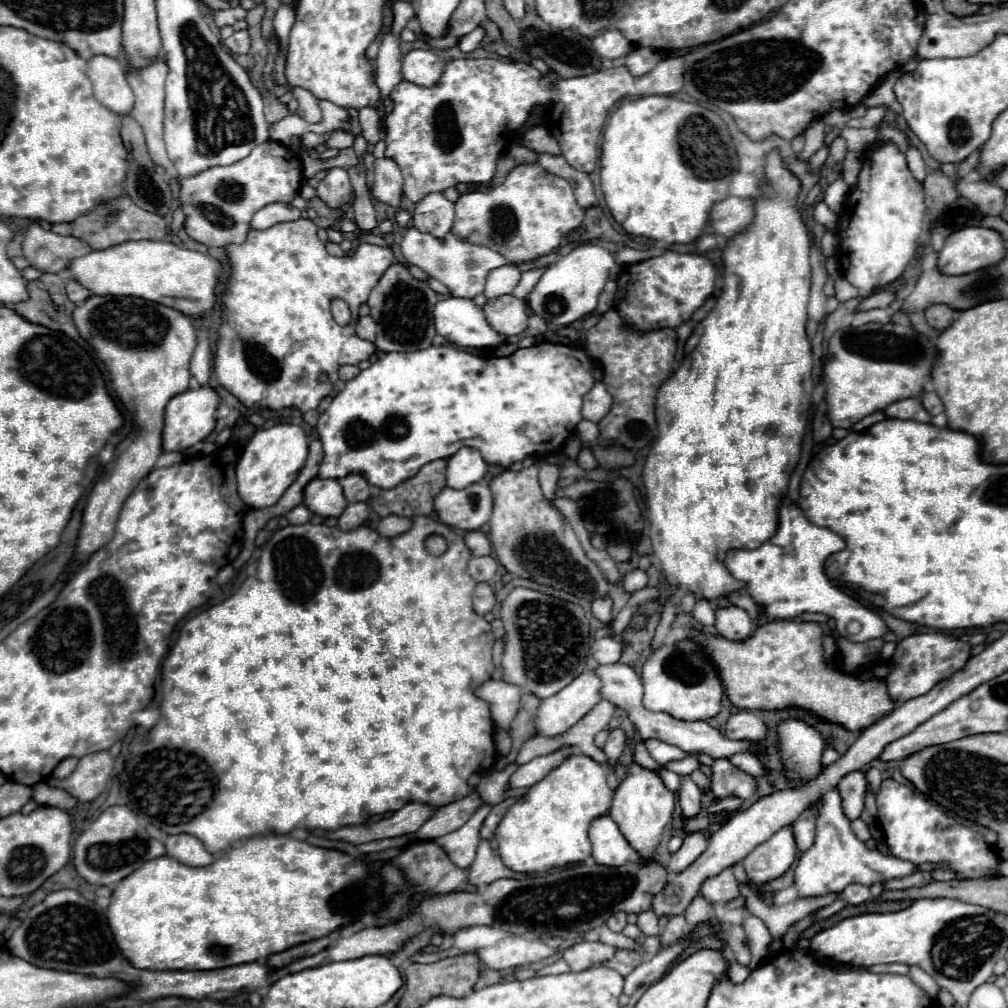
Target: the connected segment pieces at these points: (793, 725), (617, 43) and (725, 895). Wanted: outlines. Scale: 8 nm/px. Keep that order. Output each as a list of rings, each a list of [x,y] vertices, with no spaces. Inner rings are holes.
[[[797,719],[779,725],[779,751],[787,765],[789,779],[809,781],[821,773],[821,755],[825,741],[813,727]]]
[[[617,29],[597,35],[591,43],[593,43],[595,53],[599,53],[599,57],[603,57],[603,59],[619,59],[619,57],[627,55],[633,47],[631,41],[627,41],[623,37],[623,33]]]
[[[727,867],[723,869],[719,875],[709,877],[703,881],[701,885],[701,895],[711,901],[713,905],[725,905],[727,901],[739,897],[739,887],[737,887],[737,879],[733,875],[733,869]]]

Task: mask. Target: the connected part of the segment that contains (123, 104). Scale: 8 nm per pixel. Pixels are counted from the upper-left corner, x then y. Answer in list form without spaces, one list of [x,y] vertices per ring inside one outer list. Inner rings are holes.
[[[97,55],[87,61],[87,75],[93,83],[95,99],[113,113],[131,113],[135,97],[127,83],[123,65],[119,59]]]

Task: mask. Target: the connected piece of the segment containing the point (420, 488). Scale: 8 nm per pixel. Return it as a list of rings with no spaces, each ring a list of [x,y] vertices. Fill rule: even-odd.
[[[437,459],[423,465],[415,477],[399,483],[393,489],[381,489],[379,495],[373,497],[371,507],[381,517],[431,515],[435,493],[439,493],[439,489],[445,487],[445,469],[445,459]]]

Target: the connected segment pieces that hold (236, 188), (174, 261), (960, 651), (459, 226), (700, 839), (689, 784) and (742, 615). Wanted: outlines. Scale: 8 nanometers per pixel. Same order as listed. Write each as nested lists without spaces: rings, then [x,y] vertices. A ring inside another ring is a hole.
[[[265,141],[263,145],[257,145],[243,161],[237,161],[229,167],[211,167],[195,177],[181,179],[179,201],[185,211],[185,231],[191,239],[207,247],[227,247],[227,245],[243,243],[251,229],[249,227],[251,217],[269,203],[275,203],[275,201],[291,203],[293,197],[299,193],[301,183],[303,183],[303,165],[299,155],[277,141]]]
[[[125,241],[111,249],[91,251],[79,259],[75,259],[69,267],[73,279],[85,285],[95,295],[133,295],[143,297],[147,301],[155,301],[159,305],[167,305],[171,309],[179,309],[189,317],[203,317],[213,311],[215,305],[215,287],[221,275],[221,261],[211,255],[191,251],[167,241]]]
[[[929,631],[905,637],[897,643],[897,649],[889,661],[889,675],[885,677],[887,693],[895,703],[905,703],[923,693],[929,693],[939,681],[963,669],[969,657],[971,657],[971,645],[943,631]]]
[[[539,163],[517,165],[507,179],[489,193],[465,193],[455,203],[451,233],[505,255],[513,265],[533,261],[559,247],[563,235],[581,225],[585,211],[573,199],[571,185],[547,173]]]
[[[691,833],[683,839],[683,845],[677,853],[671,855],[669,861],[669,869],[675,873],[681,873],[683,869],[687,869],[707,847],[707,837],[703,833]]]
[[[689,775],[681,777],[679,805],[681,805],[685,817],[695,817],[699,813],[699,809],[701,809],[701,791],[699,791],[699,787],[693,783],[693,779]]]
[[[739,607],[717,609],[715,617],[717,617],[715,629],[719,631],[721,637],[727,637],[729,641],[745,641],[753,631],[749,615]]]

